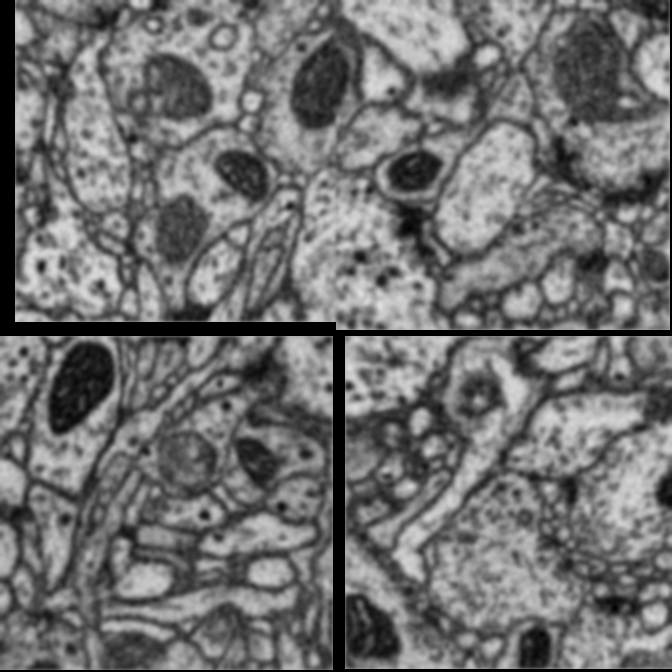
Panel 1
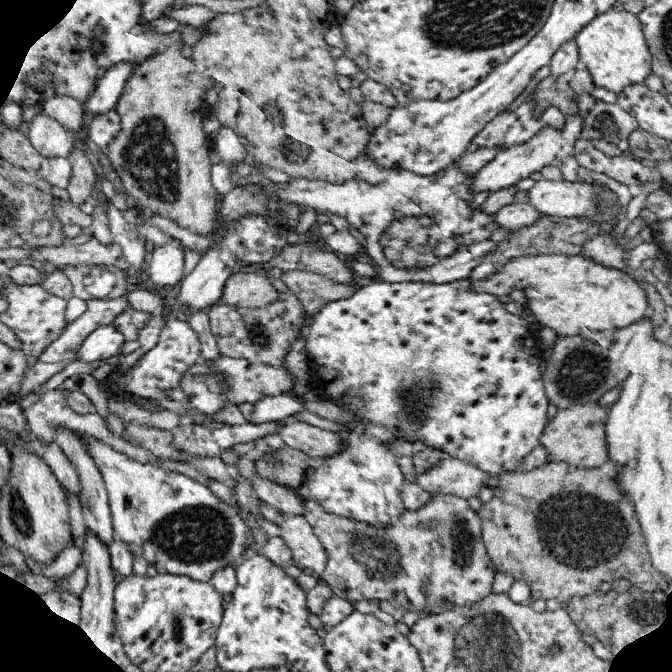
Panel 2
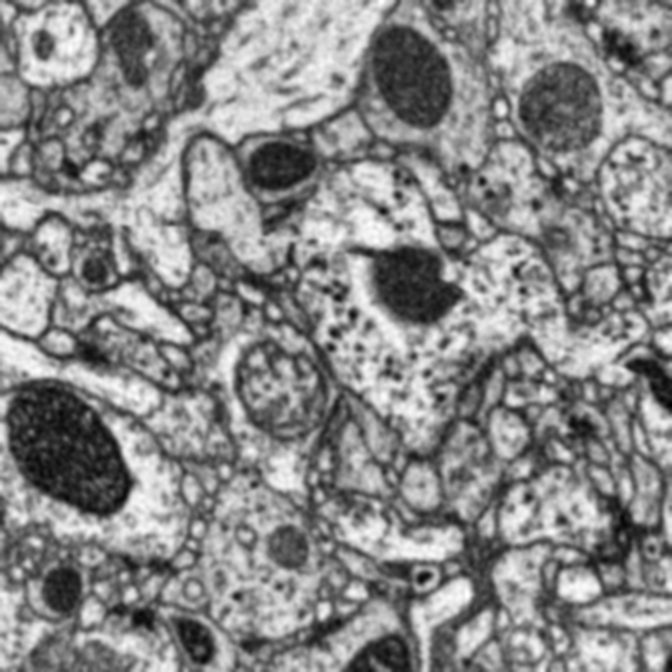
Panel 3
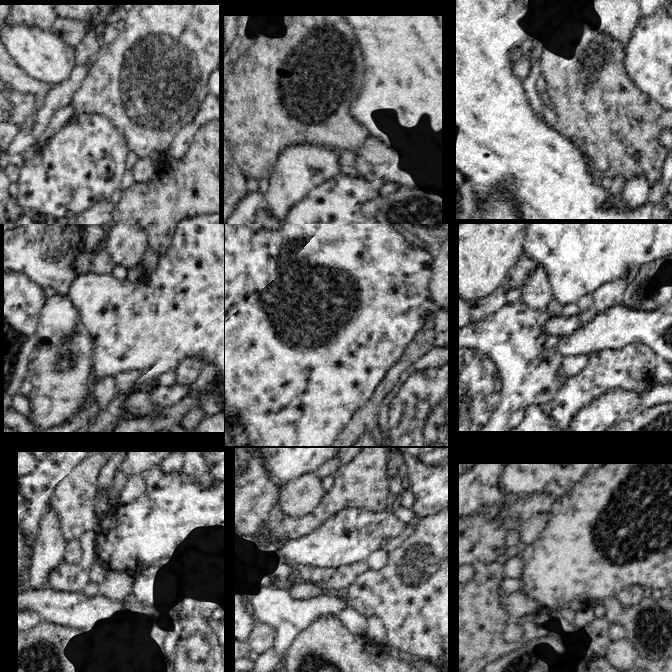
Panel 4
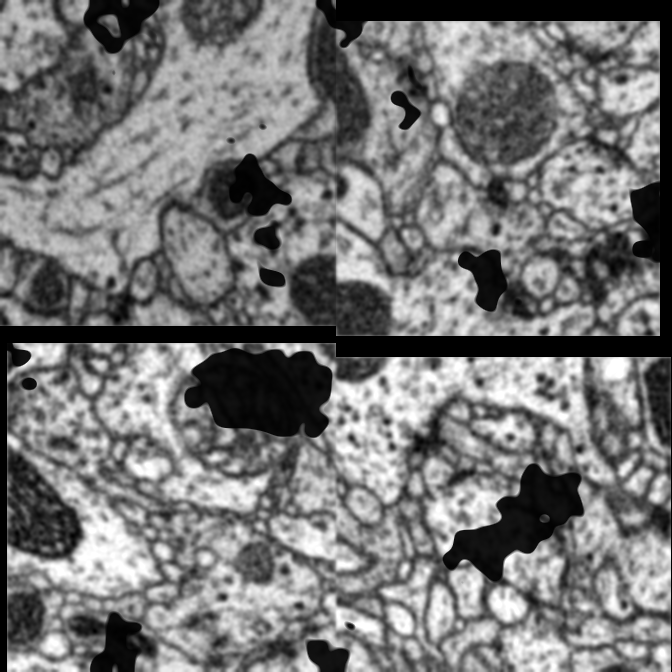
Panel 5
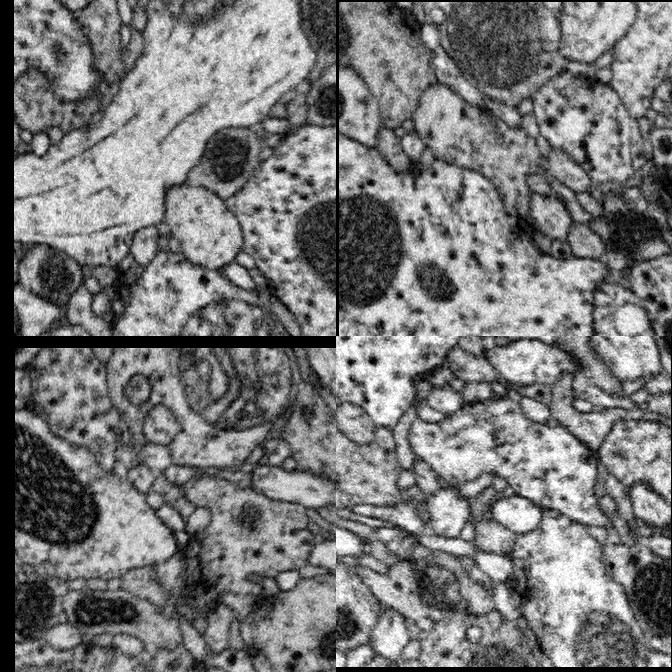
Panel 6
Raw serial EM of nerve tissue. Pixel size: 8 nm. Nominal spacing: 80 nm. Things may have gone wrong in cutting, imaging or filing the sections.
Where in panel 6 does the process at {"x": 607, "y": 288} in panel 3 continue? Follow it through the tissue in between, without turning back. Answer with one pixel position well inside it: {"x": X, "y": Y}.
{"x": 550, "y": 216}

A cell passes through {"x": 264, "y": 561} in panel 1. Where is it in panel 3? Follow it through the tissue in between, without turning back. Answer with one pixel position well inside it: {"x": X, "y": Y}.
{"x": 454, "y": 598}

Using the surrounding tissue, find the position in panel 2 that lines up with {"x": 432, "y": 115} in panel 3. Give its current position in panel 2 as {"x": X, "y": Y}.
{"x": 547, "y": 525}

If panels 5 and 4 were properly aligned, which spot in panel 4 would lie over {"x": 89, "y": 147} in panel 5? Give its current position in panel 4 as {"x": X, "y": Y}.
{"x": 599, "y": 164}

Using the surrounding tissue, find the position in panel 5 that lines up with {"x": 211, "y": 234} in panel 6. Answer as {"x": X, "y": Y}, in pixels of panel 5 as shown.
{"x": 206, "y": 274}

